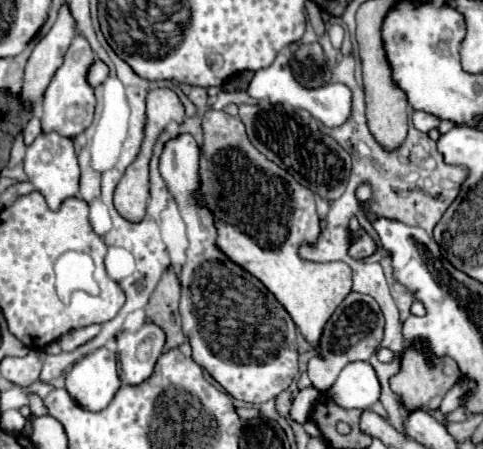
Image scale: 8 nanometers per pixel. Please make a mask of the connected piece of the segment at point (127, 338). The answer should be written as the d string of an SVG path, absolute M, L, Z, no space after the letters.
M145 323L135 333L117 337L117 371L123 385L145 381L163 353L165 331L155 323Z

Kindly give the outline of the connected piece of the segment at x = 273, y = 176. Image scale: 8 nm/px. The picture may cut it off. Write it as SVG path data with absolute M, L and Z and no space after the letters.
M209 109L203 115L203 133L205 141L201 147L199 161L199 205L207 205L211 213L215 213L215 229L217 229L217 245L235 261L239 267L257 277L287 309L303 337L317 349L321 331L329 321L331 313L339 307L339 303L351 293L351 269L345 263L311 263L303 261L297 255L297 249L289 243L291 229L311 229L319 231L319 215L315 209L315 195L297 183L285 169L277 167L273 161L265 159L247 139L245 127L239 117L231 117L223 111Z

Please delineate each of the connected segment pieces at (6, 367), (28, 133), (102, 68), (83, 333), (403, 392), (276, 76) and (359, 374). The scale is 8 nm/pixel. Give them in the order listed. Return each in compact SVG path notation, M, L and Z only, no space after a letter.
M29 351L27 357L5 357L1 361L1 373L7 381L17 387L31 387L41 373L43 367L43 353Z
M31 117L27 127L23 129L23 137L25 137L25 145L31 145L35 141L35 137L41 133L41 121L37 117Z
M95 61L95 65L89 69L87 79L89 79L89 83L95 87L95 85L103 83L103 81L107 79L107 75L109 75L109 67L107 67L103 61Z
M87 325L87 327L81 327L81 329L73 329L69 333L65 333L61 339L59 339L59 345L63 351L73 351L77 349L79 345L91 341L97 333L99 333L101 325Z
M407 349L401 357L399 373L389 379L391 389L395 395L399 395L403 407L407 411L411 409L435 409L441 405L443 395L461 381L459 367L451 357L431 357L431 353L419 353L419 349Z
M279 53L279 57L269 67L255 71L247 93L253 99L269 99L271 103L283 103L283 105L291 105L295 109L307 109L325 127L339 127L351 117L351 89L347 89L347 85L341 85L341 83L329 83L319 89L301 87L291 73L287 53Z
M357 361L343 367L327 393L331 393L331 401L343 409L369 409L379 399L381 387L373 367Z

